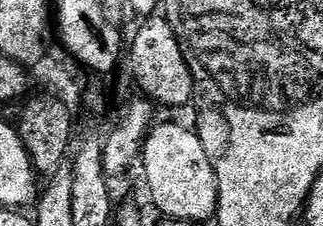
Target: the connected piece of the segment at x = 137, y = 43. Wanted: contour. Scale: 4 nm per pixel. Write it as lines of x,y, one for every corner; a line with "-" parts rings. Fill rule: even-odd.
148,16
143,19
140,31
132,42
131,77
137,87
141,86
143,97
153,103
161,102
164,106
184,106
194,98
192,73
186,64
186,56
178,44
178,36
174,36
174,28
170,28
167,17

